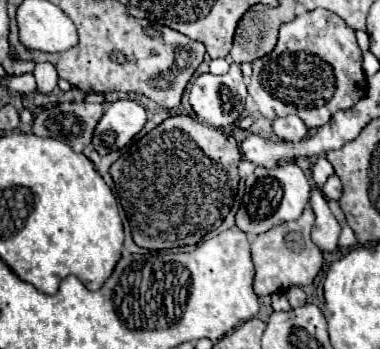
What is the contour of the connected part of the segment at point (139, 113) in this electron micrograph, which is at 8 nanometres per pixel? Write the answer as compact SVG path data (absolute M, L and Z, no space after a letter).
M116 100L106 106L102 120L94 130L94 150L106 156L122 150L146 124L146 108L134 100Z

